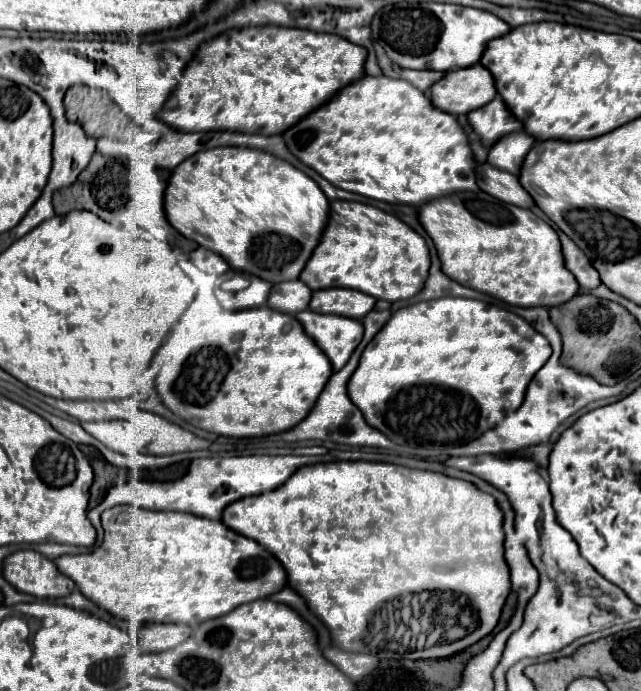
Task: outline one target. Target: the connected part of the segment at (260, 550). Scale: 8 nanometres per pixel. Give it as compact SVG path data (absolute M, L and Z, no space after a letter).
M114 506L102 514L104 542L90 554L66 554L56 558L60 572L70 576L78 590L128 622L176 622L192 624L224 616L240 604L266 598L288 584L288 574L268 548L252 538L230 530L220 520L200 518L188 512L162 512L134 506Z

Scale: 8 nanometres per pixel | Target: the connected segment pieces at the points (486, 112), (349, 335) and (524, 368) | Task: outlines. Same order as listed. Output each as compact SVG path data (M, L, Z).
M496 96L490 104L474 110L468 114L468 122L472 124L474 132L482 138L486 148L492 148L500 138L524 130L524 124L508 112L508 106L500 96Z
M304 310L296 314L308 336L320 344L324 354L330 358L334 372L344 368L344 364L350 360L352 352L362 340L362 324L344 318L344 316L332 316L332 314L318 314L312 310Z
M438 298L392 314L362 352L360 364L348 382L348 394L364 412L368 424L396 444L412 448L462 446L492 430L508 412L520 408L532 376L548 362L550 354L548 340L514 312L484 306L480 300Z

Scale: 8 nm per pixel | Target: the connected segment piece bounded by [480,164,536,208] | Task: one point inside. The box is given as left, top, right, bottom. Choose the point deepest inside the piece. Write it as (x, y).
(502, 185)

